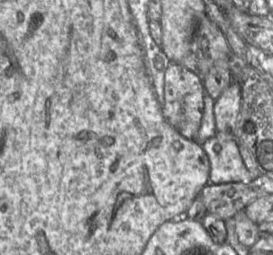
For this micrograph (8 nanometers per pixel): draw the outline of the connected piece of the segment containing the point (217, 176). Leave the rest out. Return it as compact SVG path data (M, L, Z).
M218 132L201 145L209 158L209 183L249 183L253 180L242 160L239 143L231 134Z

